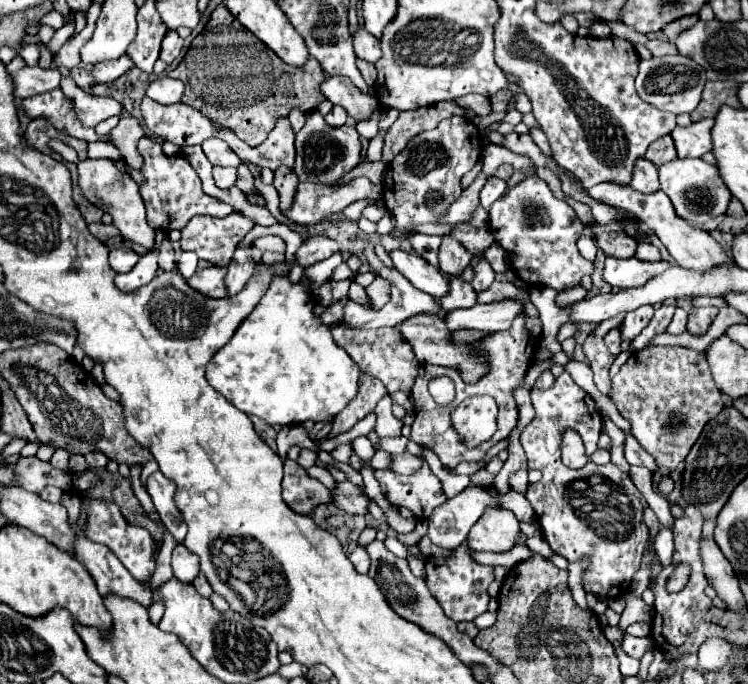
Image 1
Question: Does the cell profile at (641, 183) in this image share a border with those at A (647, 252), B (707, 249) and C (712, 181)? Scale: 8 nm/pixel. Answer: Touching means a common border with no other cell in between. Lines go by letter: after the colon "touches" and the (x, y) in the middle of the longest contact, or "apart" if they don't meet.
A: apart
B: touches (642, 191)
C: touches (658, 178)

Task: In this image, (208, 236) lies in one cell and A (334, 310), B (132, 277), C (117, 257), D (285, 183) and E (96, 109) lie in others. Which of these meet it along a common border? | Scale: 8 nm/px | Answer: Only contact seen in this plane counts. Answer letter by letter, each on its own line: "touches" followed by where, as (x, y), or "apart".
A: apart
B: apart
C: apart
D: apart
E: apart

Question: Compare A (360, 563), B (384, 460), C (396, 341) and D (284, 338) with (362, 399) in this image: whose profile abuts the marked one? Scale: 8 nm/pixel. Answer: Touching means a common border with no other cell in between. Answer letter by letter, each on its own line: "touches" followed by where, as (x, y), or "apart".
A: apart
B: apart
C: touches (377, 378)
D: touches (351, 399)

